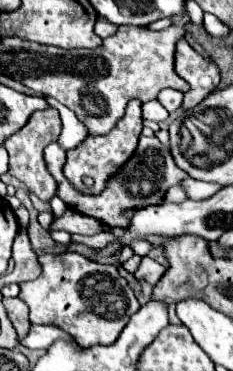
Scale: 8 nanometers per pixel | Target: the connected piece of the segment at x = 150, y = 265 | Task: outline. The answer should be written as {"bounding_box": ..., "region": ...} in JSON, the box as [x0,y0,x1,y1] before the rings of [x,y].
{"bounding_box":[134,257,166,285],"region":[[[142,257],[138,269],[134,271],[134,277],[136,277],[138,281],[146,281],[146,283],[154,285],[154,283],[158,281],[158,277],[162,277],[164,269],[166,269],[166,267],[160,265],[160,263],[156,263],[154,259],[150,259],[150,257]]]}

